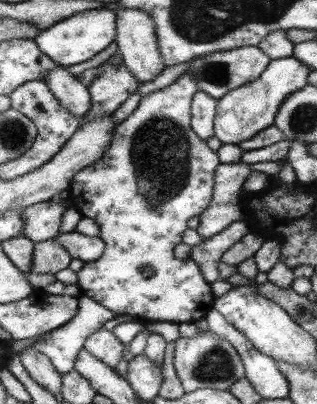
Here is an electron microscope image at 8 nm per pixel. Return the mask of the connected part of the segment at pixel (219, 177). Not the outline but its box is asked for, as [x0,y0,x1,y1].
[208,161,250,205]

